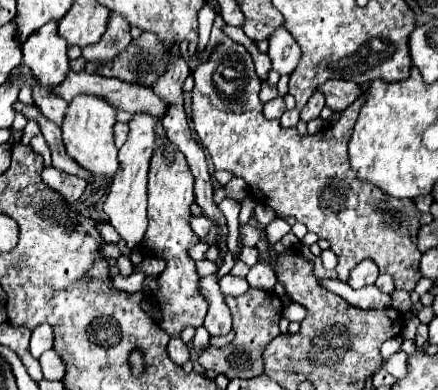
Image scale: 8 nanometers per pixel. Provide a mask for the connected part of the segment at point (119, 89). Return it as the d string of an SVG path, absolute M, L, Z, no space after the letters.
M70 71L66 77L66 83L62 83L62 87L58 87L58 93L66 101L70 101L82 93L106 97L106 101L110 101L116 109L128 111L132 115L148 113L156 119L162 119L168 111L166 101L160 99L148 87L122 83L120 79L108 79L102 75L90 75L86 71L78 71L78 73Z

